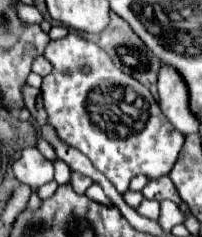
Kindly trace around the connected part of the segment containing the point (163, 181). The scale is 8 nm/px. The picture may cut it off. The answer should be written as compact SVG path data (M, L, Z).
M169 176L151 178L149 184L143 188L143 196L149 198L149 200L157 200L157 202L161 202L161 200L171 200L175 204L183 202L179 192L177 192L177 188L175 188L175 184L171 182Z

